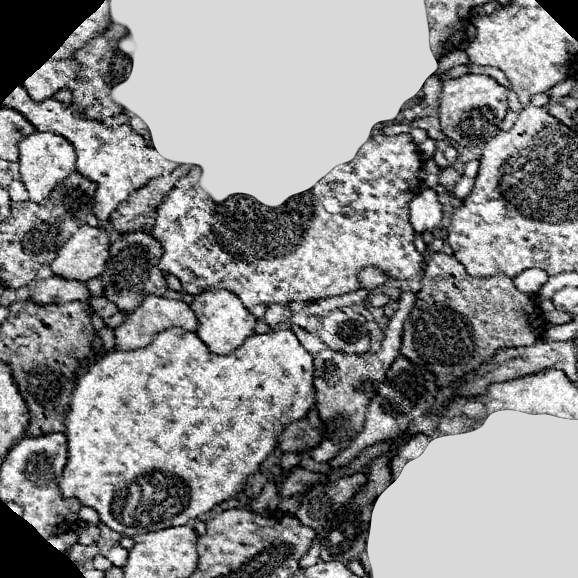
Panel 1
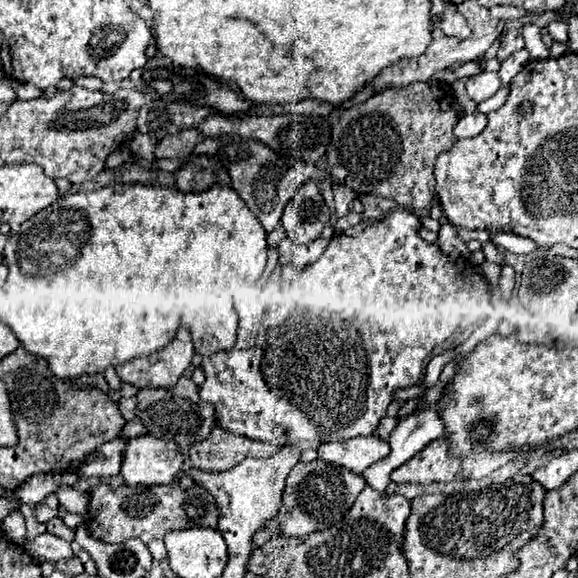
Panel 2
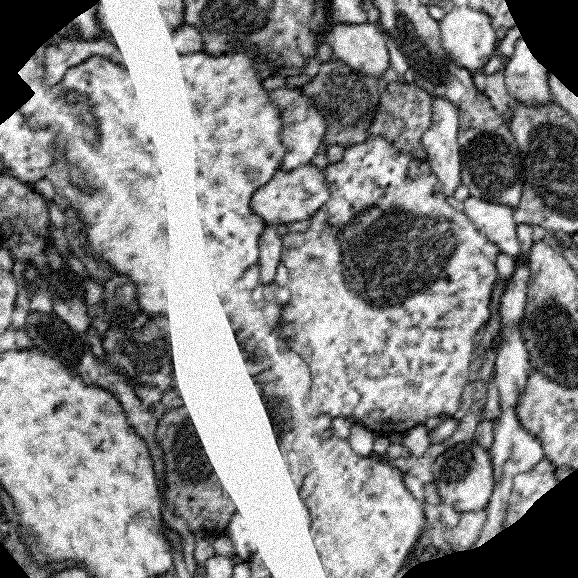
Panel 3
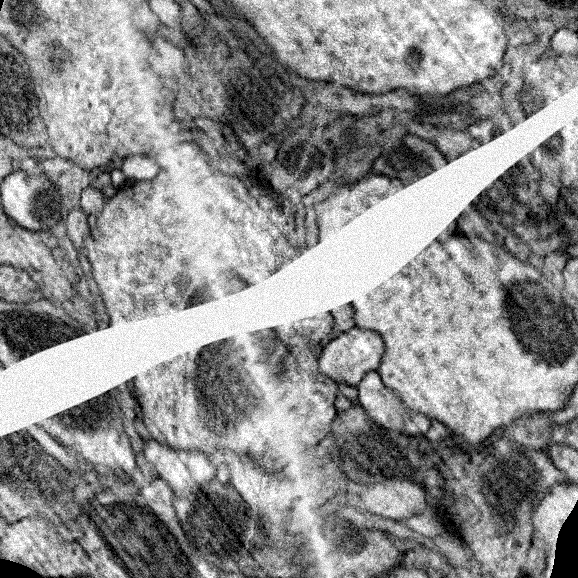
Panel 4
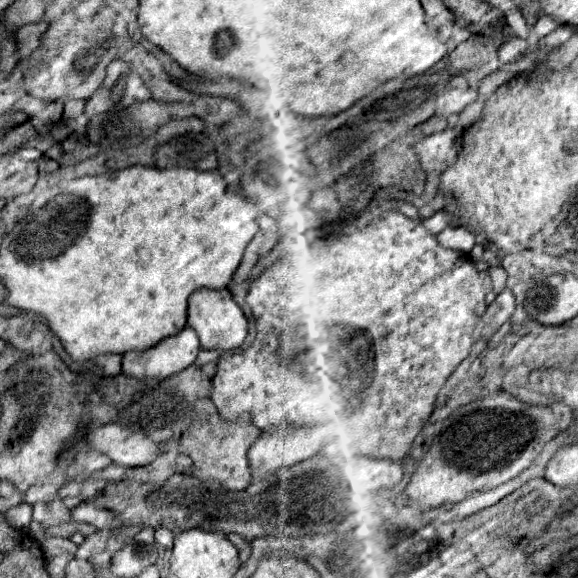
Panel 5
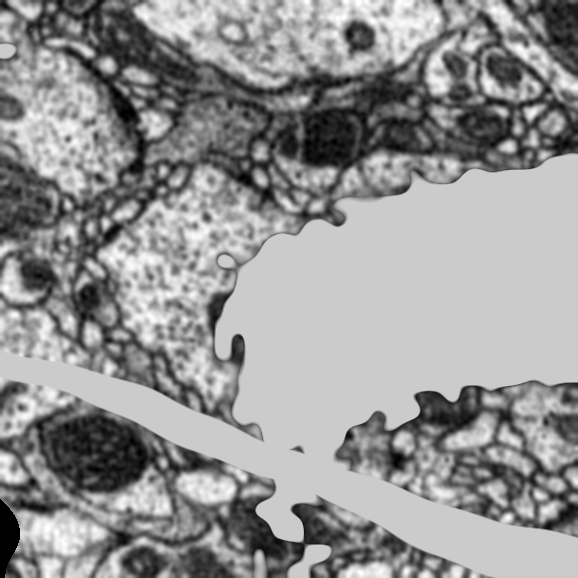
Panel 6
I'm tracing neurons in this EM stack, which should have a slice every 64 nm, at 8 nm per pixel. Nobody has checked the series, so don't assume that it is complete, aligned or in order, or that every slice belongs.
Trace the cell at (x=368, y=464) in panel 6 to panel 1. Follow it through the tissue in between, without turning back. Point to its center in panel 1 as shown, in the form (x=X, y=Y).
(x=136, y=214)

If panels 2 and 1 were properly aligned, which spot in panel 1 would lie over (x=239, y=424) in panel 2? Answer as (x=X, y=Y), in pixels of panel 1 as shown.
(x=165, y=223)

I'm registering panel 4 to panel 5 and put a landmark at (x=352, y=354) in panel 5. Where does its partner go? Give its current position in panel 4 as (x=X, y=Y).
(x=225, y=345)

